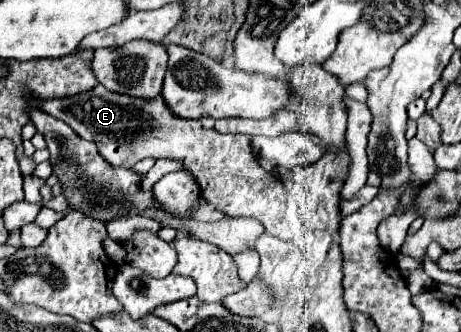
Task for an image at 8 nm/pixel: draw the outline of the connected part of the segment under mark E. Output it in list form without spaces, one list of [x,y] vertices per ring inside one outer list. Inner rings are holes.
[[[103,85],[75,97],[41,103],[41,109],[65,121],[83,139],[93,141],[111,167],[131,169],[145,157],[179,161],[183,163],[183,171],[197,179],[207,203],[233,217],[259,219],[267,233],[279,239],[293,237],[293,213],[287,205],[285,187],[251,155],[247,135],[219,133],[215,129],[205,129],[199,119],[181,119],[171,113],[163,95],[155,99],[137,99],[111,93]],[[143,121],[151,121],[151,127],[143,127]]]

